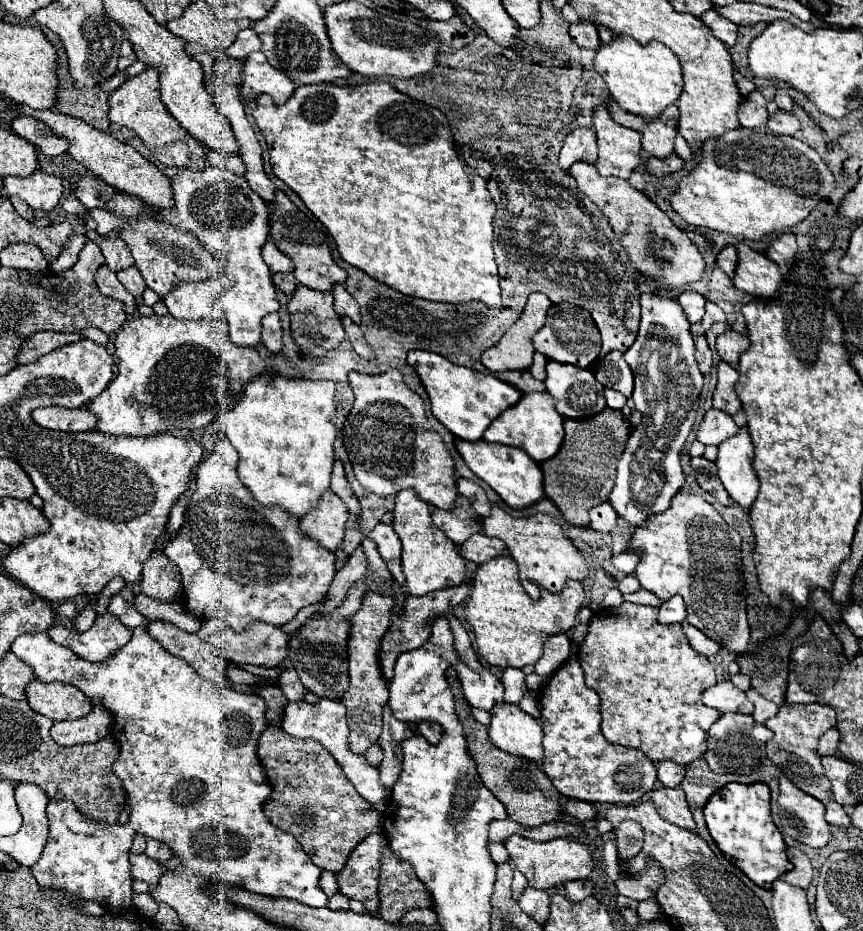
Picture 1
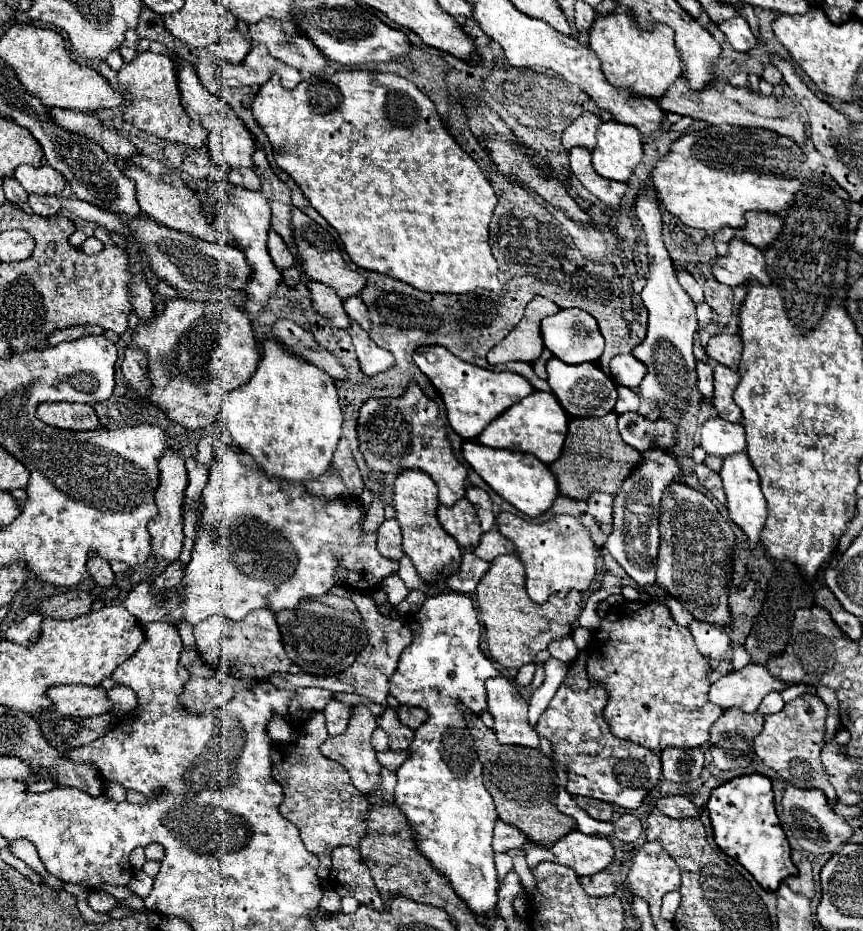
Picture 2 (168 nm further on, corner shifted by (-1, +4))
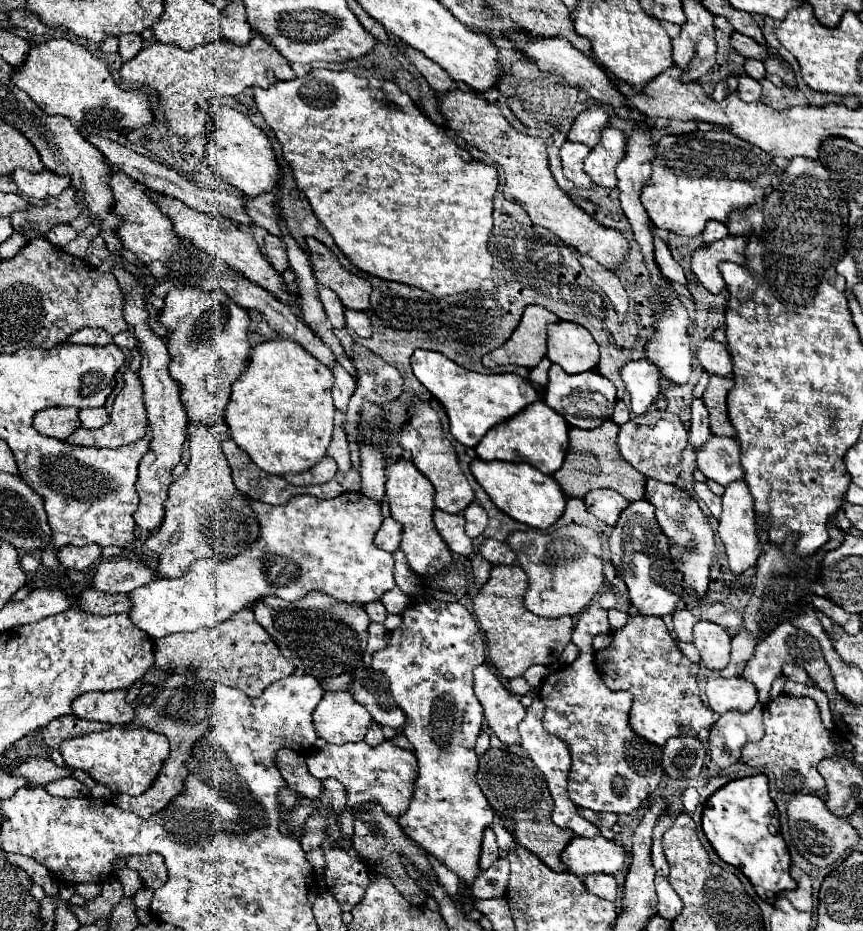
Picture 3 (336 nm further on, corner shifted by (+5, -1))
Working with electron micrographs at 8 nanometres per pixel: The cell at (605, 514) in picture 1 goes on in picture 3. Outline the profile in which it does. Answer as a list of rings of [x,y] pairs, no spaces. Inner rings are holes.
[[[592,489],[588,497],[584,497],[584,503],[586,509],[600,521],[604,521],[606,525],[616,525],[618,515],[624,511],[624,507],[628,507],[630,501],[626,501],[612,489]]]

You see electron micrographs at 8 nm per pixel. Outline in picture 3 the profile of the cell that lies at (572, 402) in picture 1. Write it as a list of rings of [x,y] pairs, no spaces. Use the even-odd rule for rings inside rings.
[[[552,365],[548,373],[544,401],[548,407],[558,411],[568,421],[568,425],[578,427],[578,429],[596,429],[606,419],[612,417],[614,403],[616,403],[616,389],[606,377],[600,377],[600,373],[596,371],[570,375],[570,373],[564,373],[564,369],[560,369],[558,365]]]

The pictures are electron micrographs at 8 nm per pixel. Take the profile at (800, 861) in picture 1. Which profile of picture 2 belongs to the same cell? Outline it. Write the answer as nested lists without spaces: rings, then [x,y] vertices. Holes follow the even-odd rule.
[[[792,852],[792,862],[798,868],[798,876],[786,878],[786,884],[790,886],[792,892],[802,894],[806,898],[812,898],[816,894],[816,888],[814,888],[814,876],[812,876],[810,862],[800,852]]]

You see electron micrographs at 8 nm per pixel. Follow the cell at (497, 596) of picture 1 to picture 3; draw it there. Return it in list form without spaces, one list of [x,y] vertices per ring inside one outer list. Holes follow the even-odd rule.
[[[496,565],[490,571],[490,579],[478,589],[474,597],[474,615],[486,635],[488,659],[500,671],[502,677],[520,677],[530,665],[550,665],[560,659],[564,647],[570,643],[574,621],[564,617],[540,617],[530,613],[524,605],[526,573],[520,565]]]

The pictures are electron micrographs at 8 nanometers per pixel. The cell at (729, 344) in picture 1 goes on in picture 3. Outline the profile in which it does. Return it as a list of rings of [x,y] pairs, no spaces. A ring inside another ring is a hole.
[[[714,339],[702,341],[698,345],[696,357],[698,357],[700,365],[704,367],[704,371],[708,371],[708,373],[716,373],[716,375],[730,375],[732,373],[732,359],[730,359],[726,345],[722,345]]]

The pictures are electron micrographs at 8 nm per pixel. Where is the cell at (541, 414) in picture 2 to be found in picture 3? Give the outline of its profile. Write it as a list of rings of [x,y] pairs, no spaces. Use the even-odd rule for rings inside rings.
[[[534,401],[526,409],[508,417],[506,421],[494,425],[482,441],[474,447],[478,457],[484,461],[514,461],[530,463],[546,475],[552,475],[562,467],[566,449],[568,449],[568,423],[560,413],[548,409],[544,401]]]

